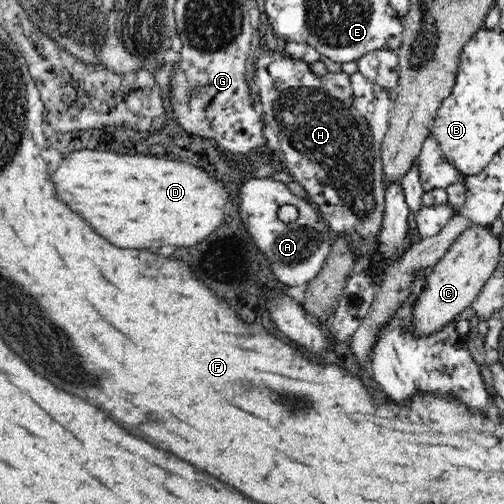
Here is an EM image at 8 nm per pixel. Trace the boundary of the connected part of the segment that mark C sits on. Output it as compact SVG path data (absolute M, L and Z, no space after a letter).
M482 226L466 227L450 244L444 256L432 267L425 290L414 304L414 331L426 335L439 329L450 319L457 319L480 294L481 288L492 276L500 258L500 240Z

